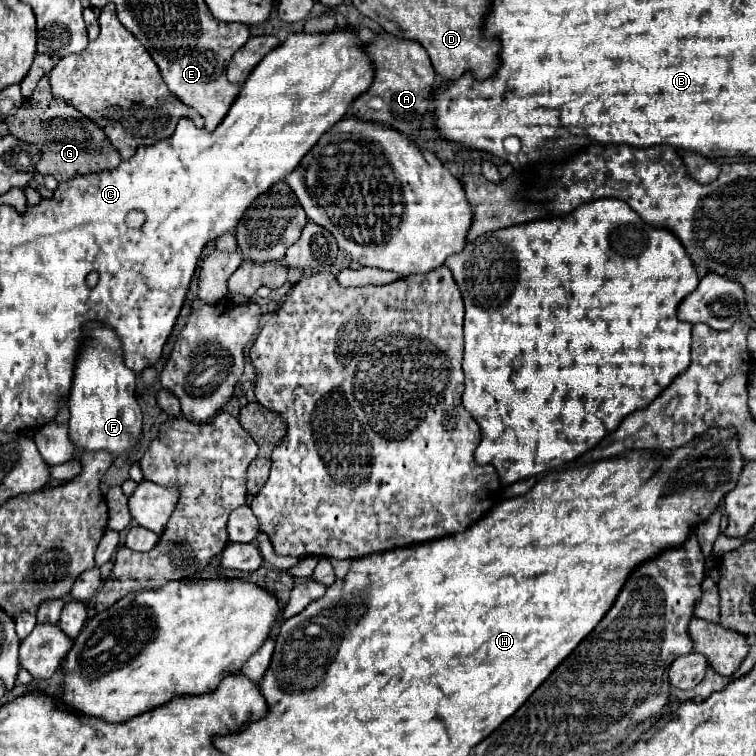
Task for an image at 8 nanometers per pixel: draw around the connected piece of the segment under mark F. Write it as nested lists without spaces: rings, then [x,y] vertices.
[[[93,322],[93,326],[89,326],[89,340],[77,356],[77,370],[73,370],[73,386],[67,402],[71,412],[71,442],[81,452],[107,450],[119,456],[129,452],[141,434],[141,410],[135,400],[137,378],[135,372],[121,362],[121,338],[117,338],[109,326]]]

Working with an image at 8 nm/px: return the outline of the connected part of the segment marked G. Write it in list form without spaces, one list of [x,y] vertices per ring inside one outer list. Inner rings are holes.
[[[47,76],[41,78],[33,96],[23,102],[19,112],[15,116],[7,116],[5,122],[13,136],[41,148],[41,162],[37,164],[37,172],[43,176],[53,176],[57,182],[69,182],[77,174],[113,170],[121,162],[115,146],[111,146],[109,152],[107,134],[93,120],[85,118],[85,114],[77,112],[77,108],[69,106],[69,102],[63,98],[51,94]]]

